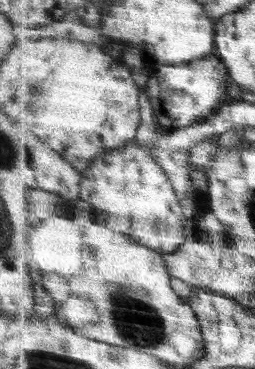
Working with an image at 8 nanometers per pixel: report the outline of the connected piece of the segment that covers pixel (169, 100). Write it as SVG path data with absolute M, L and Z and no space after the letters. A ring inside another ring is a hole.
M209 56L207 60L195 60L195 64L183 63L177 66L163 66L150 78L149 96L153 105L153 115L165 131L175 131L197 123L211 114L223 100L231 82L231 71L219 56Z

